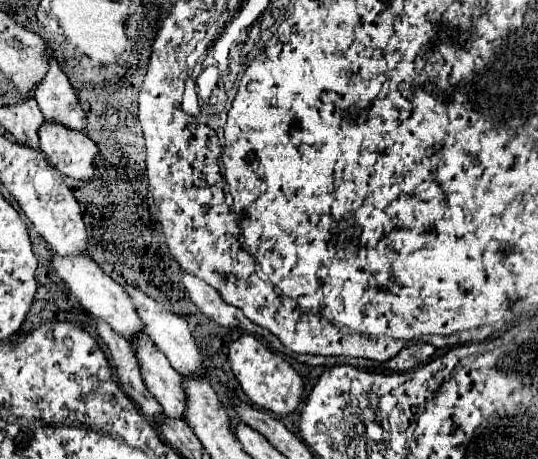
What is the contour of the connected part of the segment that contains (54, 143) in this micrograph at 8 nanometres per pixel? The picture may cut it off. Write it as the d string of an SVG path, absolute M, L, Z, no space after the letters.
M44 122L38 136L40 150L56 170L72 178L92 178L92 160L98 148L88 136L58 122Z

